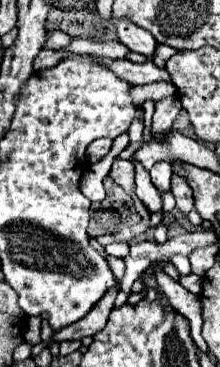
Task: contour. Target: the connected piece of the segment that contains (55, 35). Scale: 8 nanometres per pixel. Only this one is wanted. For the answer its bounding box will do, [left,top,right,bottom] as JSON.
[44,31,70,49]

